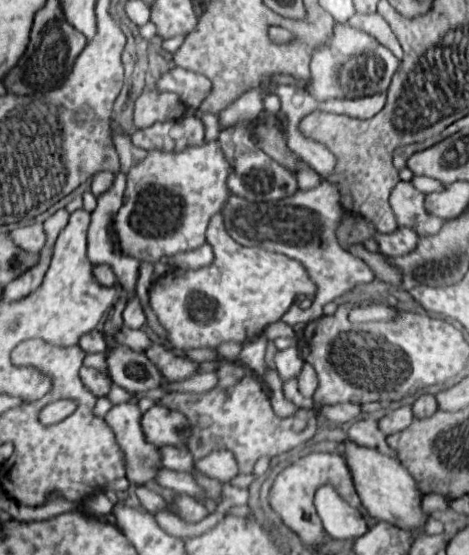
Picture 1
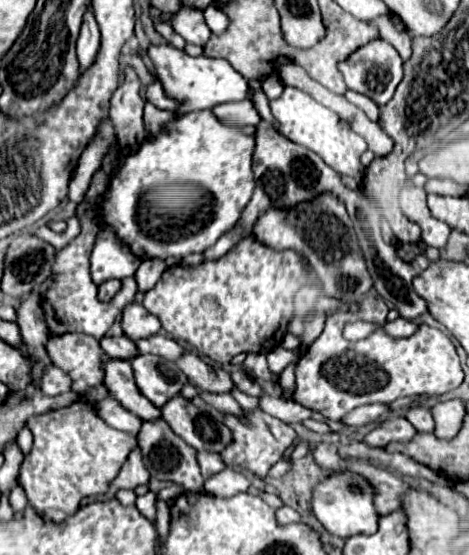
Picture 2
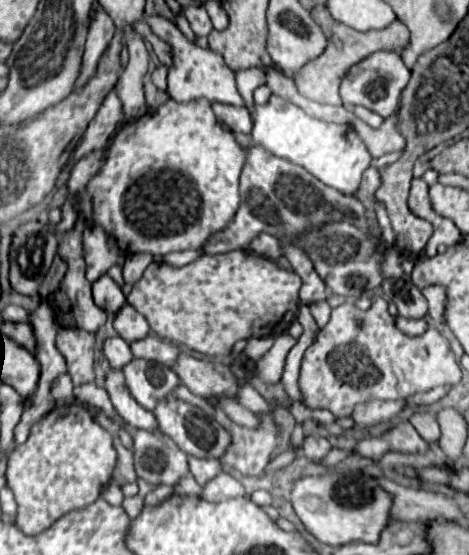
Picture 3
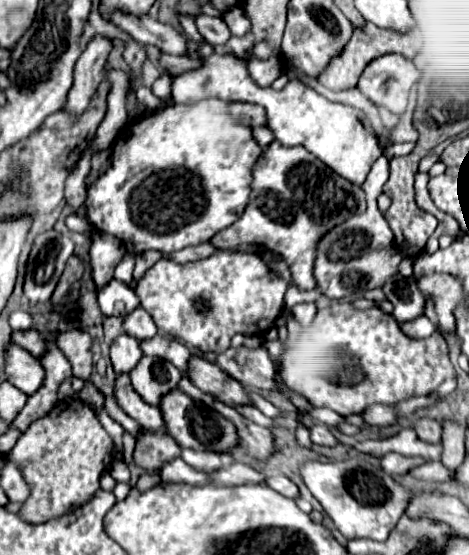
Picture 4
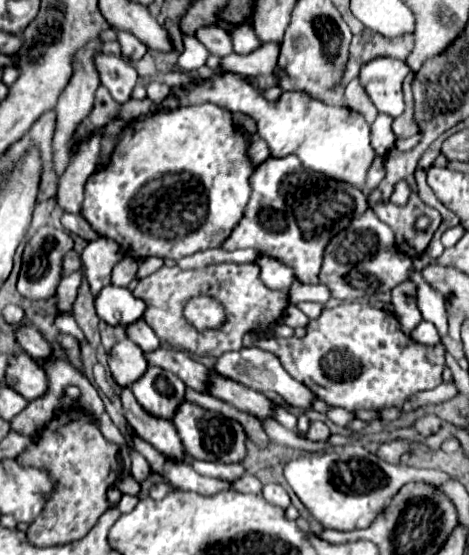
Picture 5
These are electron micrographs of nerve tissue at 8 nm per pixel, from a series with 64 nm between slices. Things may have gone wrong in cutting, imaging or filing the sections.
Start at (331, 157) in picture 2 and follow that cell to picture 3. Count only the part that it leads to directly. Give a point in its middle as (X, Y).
(332, 153)

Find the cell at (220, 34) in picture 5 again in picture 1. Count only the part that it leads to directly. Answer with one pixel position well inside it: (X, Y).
(173, 11)

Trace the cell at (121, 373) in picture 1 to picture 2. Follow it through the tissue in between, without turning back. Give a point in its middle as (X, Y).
(160, 380)

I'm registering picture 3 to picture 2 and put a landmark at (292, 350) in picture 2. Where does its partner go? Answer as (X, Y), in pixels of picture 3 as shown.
(299, 336)

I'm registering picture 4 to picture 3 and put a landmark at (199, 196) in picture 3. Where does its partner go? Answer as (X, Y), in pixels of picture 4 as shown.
(202, 194)

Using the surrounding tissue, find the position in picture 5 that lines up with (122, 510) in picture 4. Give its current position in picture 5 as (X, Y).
(134, 525)

